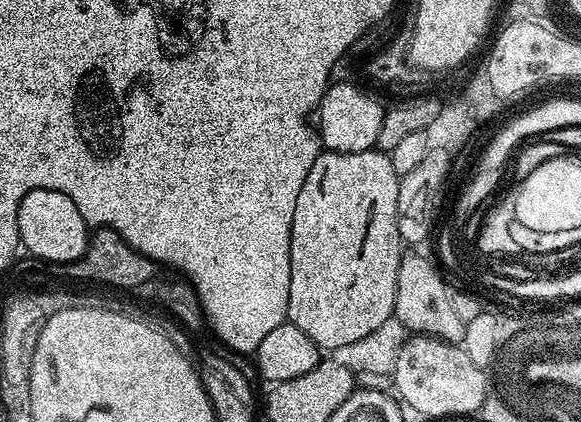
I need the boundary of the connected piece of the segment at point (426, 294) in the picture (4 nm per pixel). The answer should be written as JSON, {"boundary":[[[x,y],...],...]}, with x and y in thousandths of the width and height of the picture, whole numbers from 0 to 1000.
{"boundary":[[[690,602],[678,739],[680,763],[688,763],[702,784],[716,784],[709,789],[723,799],[764,803],[769,813],[787,803],[792,815],[797,815],[800,765],[788,756],[787,742],[781,742],[778,690],[764,673],[762,656],[750,645],[752,626],[745,623],[723,604]]]}

